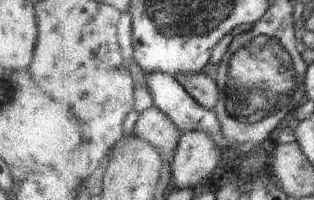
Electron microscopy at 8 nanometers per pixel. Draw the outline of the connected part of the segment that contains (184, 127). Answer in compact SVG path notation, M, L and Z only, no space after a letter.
M148 72L146 84L149 85L155 99L155 106L169 115L171 123L181 129L182 133L192 130L204 130L210 132L223 145L223 152L232 147L227 145L227 139L223 132L218 114L214 110L206 109L198 100L187 90L187 87L176 77L166 72Z

